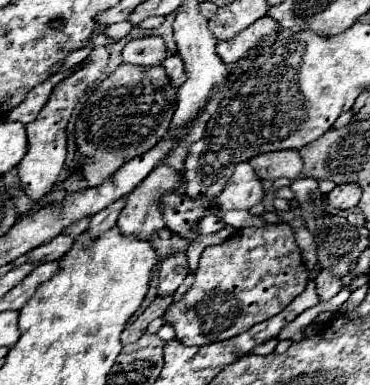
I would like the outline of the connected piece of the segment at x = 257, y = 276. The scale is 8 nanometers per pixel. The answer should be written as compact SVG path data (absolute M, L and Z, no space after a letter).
M287 223L261 229L239 229L219 245L207 247L189 291L165 311L177 341L183 345L209 345L239 335L245 329L281 313L307 285L307 269Z

